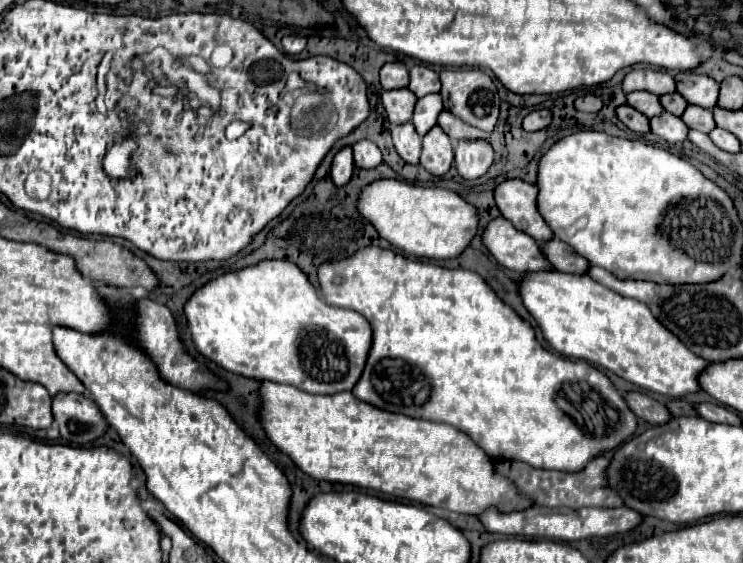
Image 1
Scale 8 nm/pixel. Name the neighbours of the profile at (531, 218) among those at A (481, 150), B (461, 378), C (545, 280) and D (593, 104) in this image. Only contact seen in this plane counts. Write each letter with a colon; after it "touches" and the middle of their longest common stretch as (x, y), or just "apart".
A: apart
B: apart
C: apart
D: apart

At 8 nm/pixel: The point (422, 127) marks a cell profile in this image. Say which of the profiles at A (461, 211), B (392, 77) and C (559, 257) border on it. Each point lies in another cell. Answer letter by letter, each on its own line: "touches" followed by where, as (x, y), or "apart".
A: apart
B: apart
C: apart

